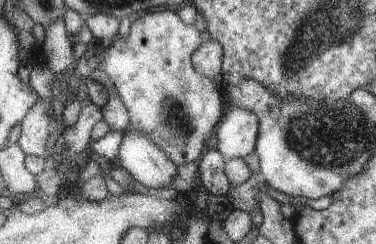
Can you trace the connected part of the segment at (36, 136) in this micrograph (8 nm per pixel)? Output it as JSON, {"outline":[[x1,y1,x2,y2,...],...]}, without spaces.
{"outline":[[40,99,34,104,20,123,22,132,18,143,24,153,43,158,53,155,51,149,48,149,48,139,50,139,54,117,56,116,49,100]]}

